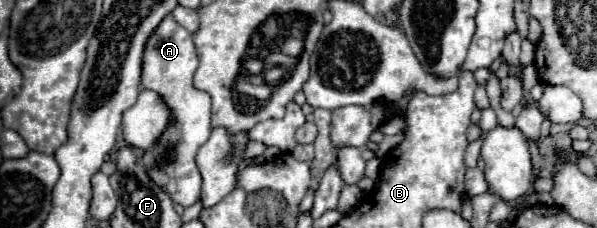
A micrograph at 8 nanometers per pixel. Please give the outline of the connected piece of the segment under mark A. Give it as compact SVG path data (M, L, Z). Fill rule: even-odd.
M166 16L162 24L152 32L146 42L144 62L142 62L142 84L144 88L156 90L170 110L174 112L176 122L158 138L154 148L146 150L144 164L150 178L170 194L170 198L182 206L190 206L200 198L202 178L196 168L194 156L198 148L210 136L210 96L192 86L192 76L198 68L198 56L192 42L192 34L182 28L172 16Z

